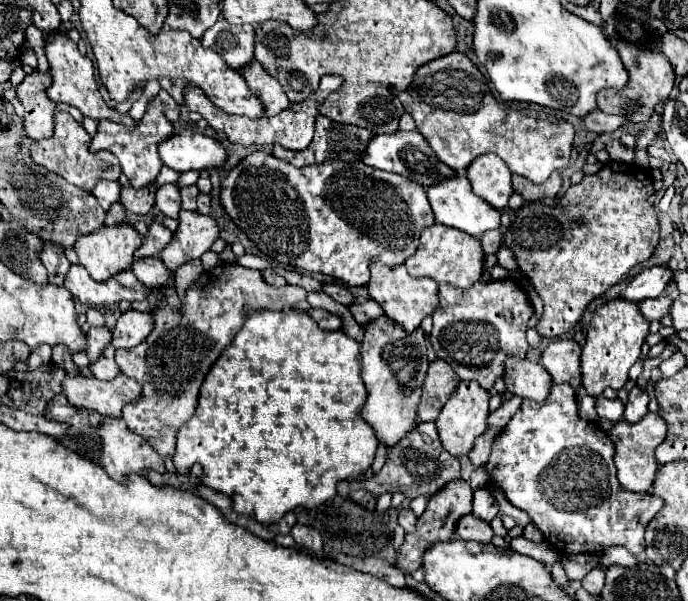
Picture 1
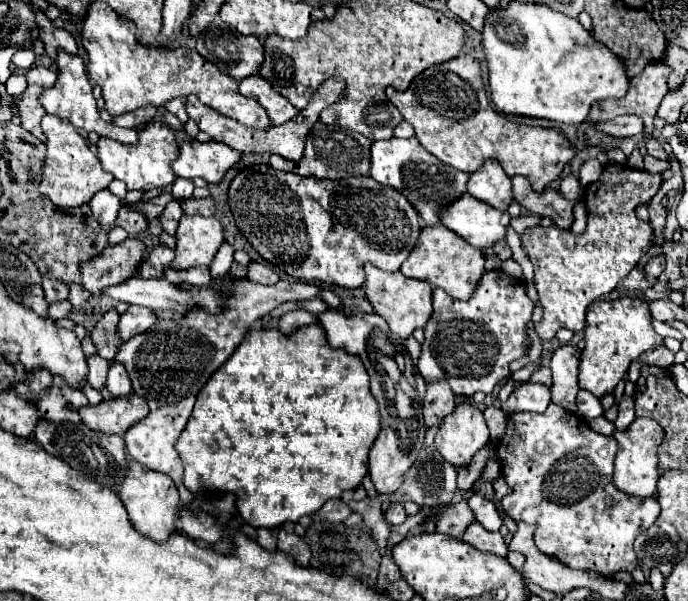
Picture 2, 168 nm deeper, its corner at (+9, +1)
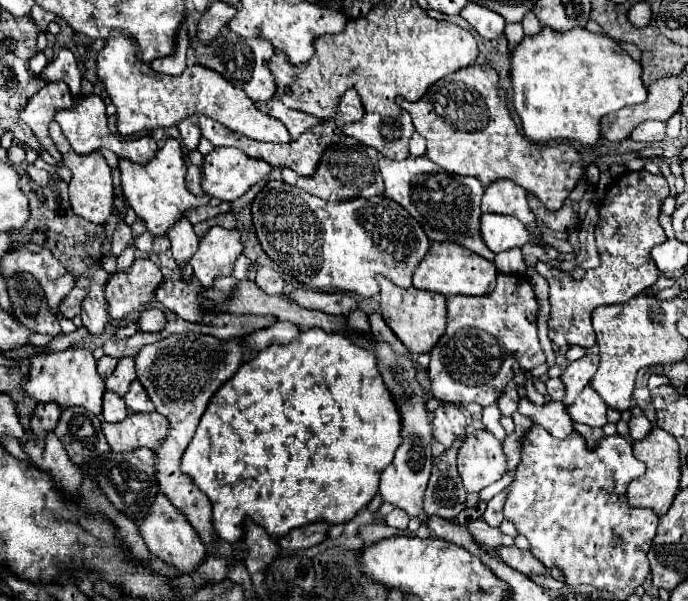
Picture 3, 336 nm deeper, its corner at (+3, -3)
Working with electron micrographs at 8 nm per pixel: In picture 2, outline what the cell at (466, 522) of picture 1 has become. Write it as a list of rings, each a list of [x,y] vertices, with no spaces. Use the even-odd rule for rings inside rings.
[[[478,522],[468,526],[468,530],[464,532],[464,542],[472,544],[478,550],[492,552],[492,554],[502,556],[502,558],[506,558],[506,554],[508,554],[508,544],[500,536],[500,532],[488,532]]]

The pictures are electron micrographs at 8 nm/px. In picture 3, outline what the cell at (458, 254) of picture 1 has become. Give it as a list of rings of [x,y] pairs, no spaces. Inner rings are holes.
[[[432,242],[426,258],[418,264],[414,272],[414,286],[420,290],[440,292],[444,296],[462,294],[462,296],[484,296],[490,294],[496,286],[496,266],[494,262],[458,246],[454,242]]]

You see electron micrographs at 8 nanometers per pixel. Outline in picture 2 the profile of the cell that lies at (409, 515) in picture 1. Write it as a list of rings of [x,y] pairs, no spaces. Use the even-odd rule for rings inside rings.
[[[390,504],[390,508],[384,512],[384,516],[386,516],[386,520],[388,520],[388,524],[392,524],[392,526],[398,526],[398,524],[402,524],[404,520],[406,520],[406,512],[404,512],[404,506],[402,504]]]

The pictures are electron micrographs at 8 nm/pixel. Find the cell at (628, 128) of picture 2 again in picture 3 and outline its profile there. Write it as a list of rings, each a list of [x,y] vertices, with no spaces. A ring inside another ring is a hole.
[[[642,122],[642,126],[638,126],[638,130],[634,130],[634,134],[630,136],[636,142],[660,142],[666,136],[666,124],[664,122]]]

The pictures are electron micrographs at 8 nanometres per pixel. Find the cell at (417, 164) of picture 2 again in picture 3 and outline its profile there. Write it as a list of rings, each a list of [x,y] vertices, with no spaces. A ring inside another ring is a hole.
[[[408,156],[402,162],[392,158],[380,158],[378,168],[384,180],[384,196],[402,204],[424,228],[430,240],[458,242],[468,250],[480,254],[486,260],[494,260],[494,252],[486,248],[480,238],[480,196],[484,192],[482,182],[470,176],[454,176],[434,164],[428,156]]]

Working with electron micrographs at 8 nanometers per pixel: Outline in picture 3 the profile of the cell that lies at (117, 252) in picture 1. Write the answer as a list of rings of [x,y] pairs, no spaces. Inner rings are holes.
[[[138,258],[124,272],[114,272],[104,286],[104,298],[112,318],[124,318],[132,310],[154,300],[154,290],[162,282],[162,272],[152,260]]]

